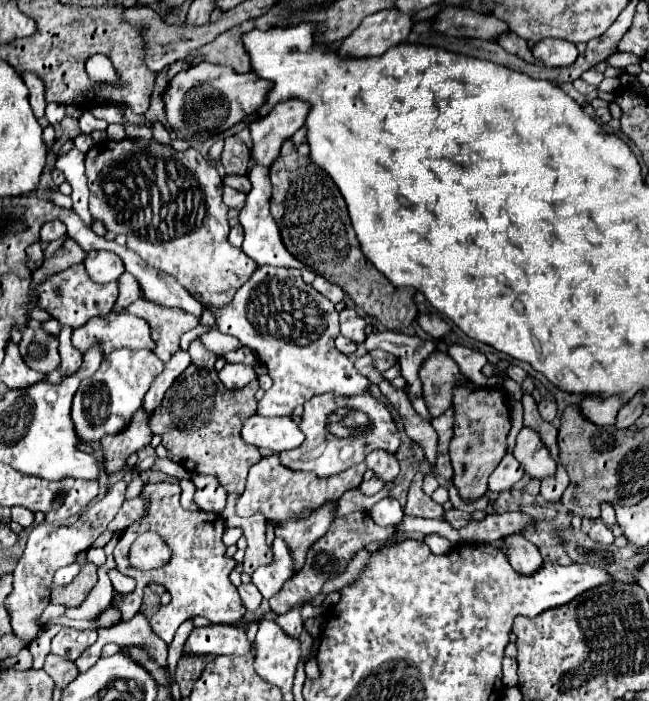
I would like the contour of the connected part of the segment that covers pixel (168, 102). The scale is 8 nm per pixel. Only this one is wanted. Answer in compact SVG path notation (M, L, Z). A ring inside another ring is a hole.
M209 62L193 64L191 68L179 72L163 94L167 122L179 138L193 144L205 142L211 136L235 126L245 116L257 112L265 104L265 94L269 94L269 86L273 86L273 82L265 82L253 72L237 74L233 68Z

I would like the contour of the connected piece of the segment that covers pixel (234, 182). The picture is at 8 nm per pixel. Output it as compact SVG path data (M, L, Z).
M227 176L227 178L223 180L223 184L235 188L235 190L241 190L241 192L245 192L245 194L251 190L251 182L249 182L247 176Z

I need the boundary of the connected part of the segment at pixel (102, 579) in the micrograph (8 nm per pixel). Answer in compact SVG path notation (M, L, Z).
M115 532L113 538L104 547L107 560L106 563L99 568L99 582L95 584L95 588L89 592L87 600L77 606L77 608L67 608L65 616L73 620L91 620L95 616L99 616L109 604L111 604L111 598L113 598L113 586L111 586L111 580L107 576L107 572L110 569L116 568L116 564L113 558L113 550L122 535L122 532Z

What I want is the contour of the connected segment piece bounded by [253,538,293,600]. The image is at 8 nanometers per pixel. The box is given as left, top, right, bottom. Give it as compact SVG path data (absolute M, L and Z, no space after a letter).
M281 538L273 540L273 562L259 566L253 572L253 584L259 588L265 600L277 594L287 578L293 576L293 560L287 552L287 546Z

